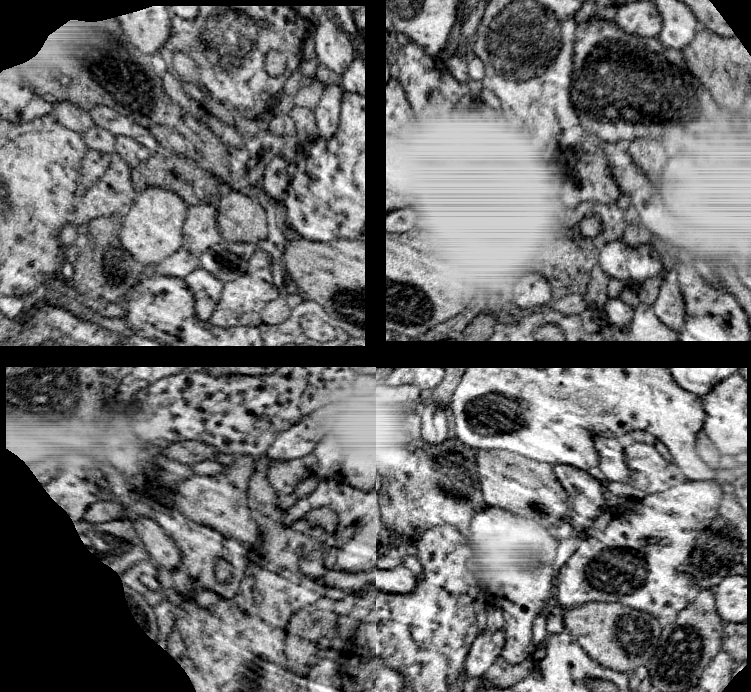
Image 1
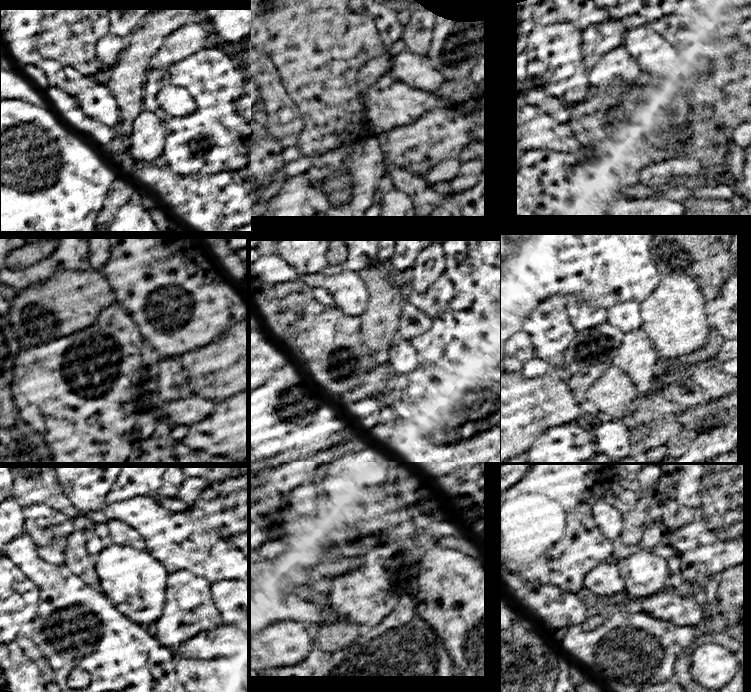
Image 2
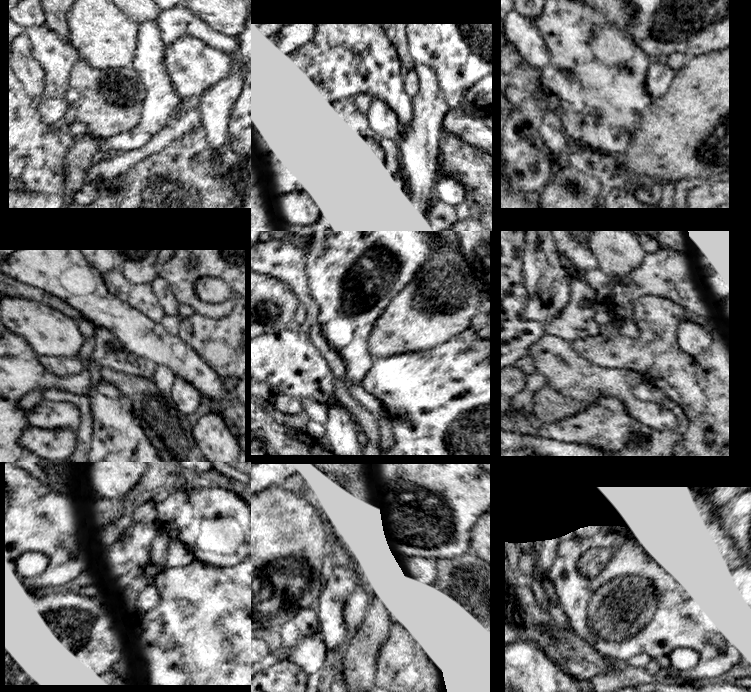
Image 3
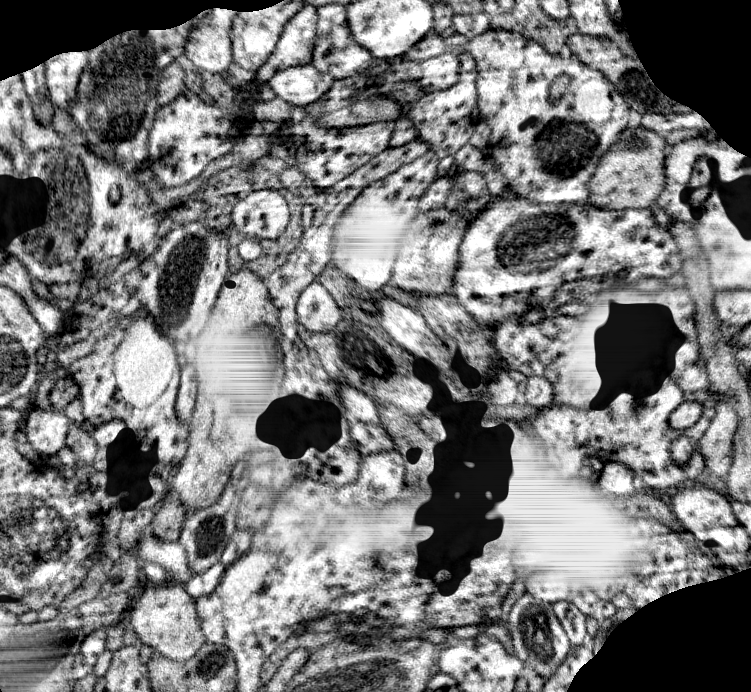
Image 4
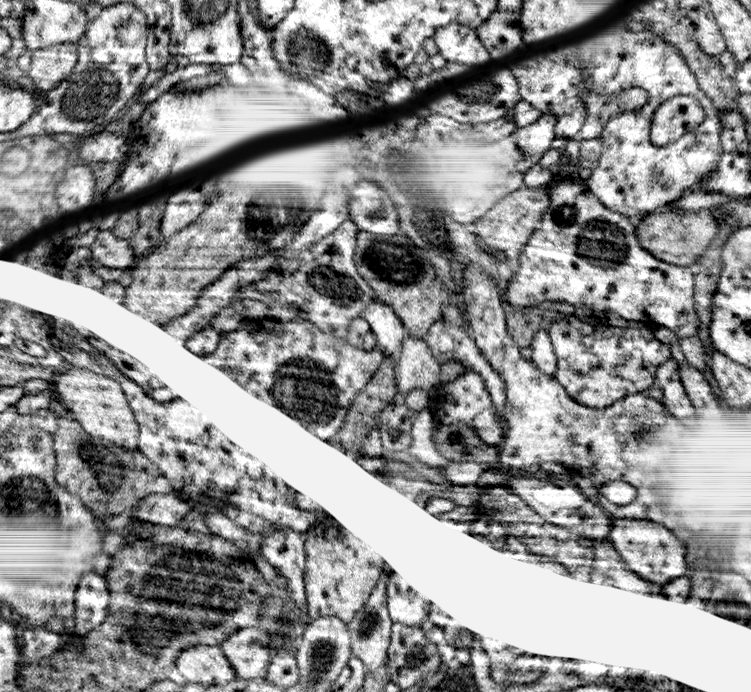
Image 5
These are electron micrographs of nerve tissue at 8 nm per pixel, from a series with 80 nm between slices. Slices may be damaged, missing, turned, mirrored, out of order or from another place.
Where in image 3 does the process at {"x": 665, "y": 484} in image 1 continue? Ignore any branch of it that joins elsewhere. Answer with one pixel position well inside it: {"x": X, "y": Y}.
{"x": 55, "y": 415}

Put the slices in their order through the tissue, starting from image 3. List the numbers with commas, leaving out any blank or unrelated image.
3, 1, 2, 4, 5

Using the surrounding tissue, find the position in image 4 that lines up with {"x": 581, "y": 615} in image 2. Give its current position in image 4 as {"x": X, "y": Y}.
{"x": 56, "y": 359}

